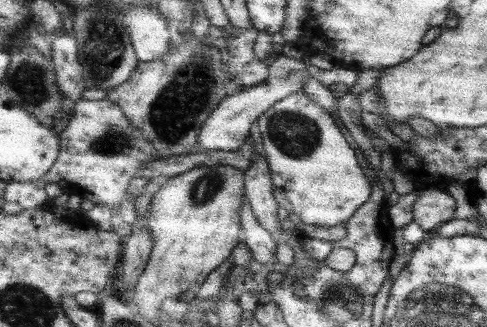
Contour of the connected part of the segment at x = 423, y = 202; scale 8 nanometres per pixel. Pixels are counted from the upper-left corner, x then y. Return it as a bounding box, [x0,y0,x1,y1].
[414,188,457,232]

